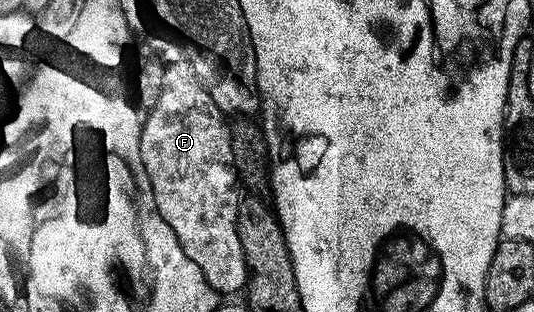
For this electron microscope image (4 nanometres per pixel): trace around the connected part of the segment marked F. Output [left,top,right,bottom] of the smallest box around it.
[140,59,246,294]

